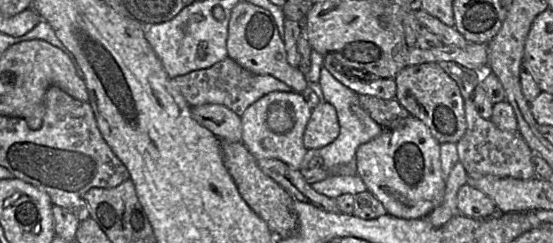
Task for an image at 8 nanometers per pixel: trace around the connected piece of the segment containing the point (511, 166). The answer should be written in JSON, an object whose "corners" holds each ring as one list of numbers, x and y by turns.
{"corners":[[472,99,464,100,467,128,456,143,458,161,463,165,469,178,495,176,527,180,536,177,531,164,532,151,518,132,508,132,497,128,491,120,482,118]]}

